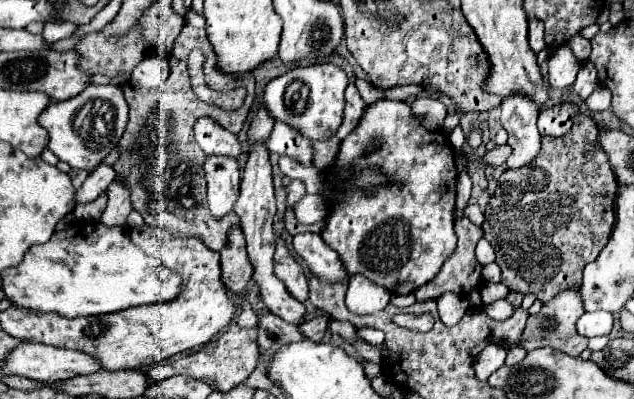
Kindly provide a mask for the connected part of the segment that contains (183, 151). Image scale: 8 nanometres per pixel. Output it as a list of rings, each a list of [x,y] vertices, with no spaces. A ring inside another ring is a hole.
[[[184,24],[170,56],[170,78],[164,86],[142,90],[140,86],[132,88],[132,84],[122,84],[126,102],[130,106],[130,120],[120,140],[120,160],[114,164],[114,168],[118,176],[122,176],[132,188],[132,206],[136,212],[142,214],[148,226],[166,228],[170,234],[176,236],[194,236],[202,240],[210,250],[218,252],[224,246],[226,232],[230,230],[230,226],[240,224],[240,218],[236,214],[226,214],[222,220],[214,220],[214,216],[210,216],[210,210],[206,208],[206,180],[202,172],[206,154],[196,146],[192,128],[198,116],[212,116],[220,126],[232,126],[234,132],[240,132],[254,102],[254,76],[250,72],[246,72],[246,76],[234,78],[222,76],[214,68],[214,64],[218,64],[218,60],[214,56],[206,30]],[[204,74],[208,84],[244,84],[248,94],[244,88],[234,88],[232,92],[214,90],[204,82]]]

